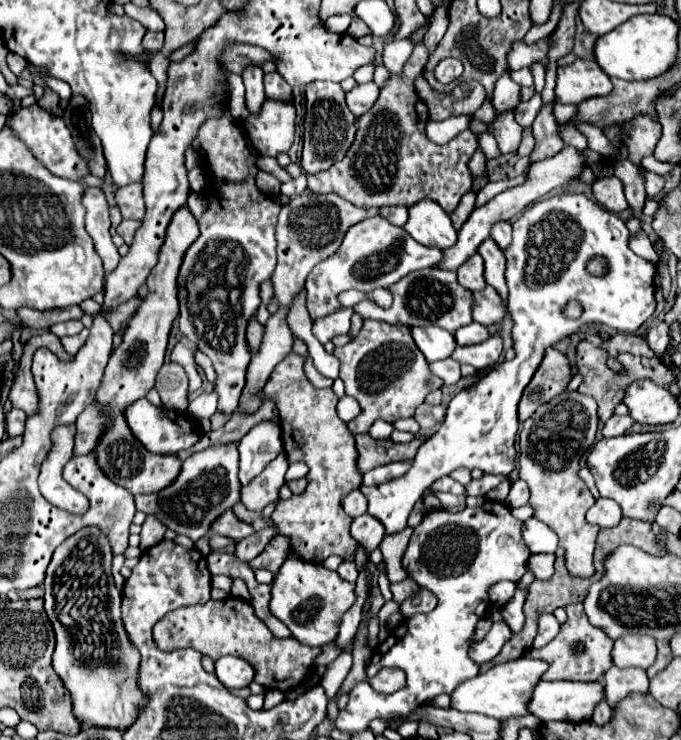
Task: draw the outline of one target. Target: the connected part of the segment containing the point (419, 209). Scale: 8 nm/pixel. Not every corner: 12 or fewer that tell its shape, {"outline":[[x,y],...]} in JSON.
{"outline":[[429,198],[409,206],[403,228],[419,244],[453,246],[449,214]]}

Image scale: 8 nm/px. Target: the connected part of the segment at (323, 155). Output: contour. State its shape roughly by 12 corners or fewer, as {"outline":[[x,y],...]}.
{"outline":[[335,82],[307,84],[307,174],[345,156],[355,116]]}

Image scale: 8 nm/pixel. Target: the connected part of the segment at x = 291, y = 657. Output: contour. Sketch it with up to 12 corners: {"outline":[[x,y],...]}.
{"outline":[[227,596],[169,612],[159,650],[193,648],[253,664],[255,682],[289,692],[321,652],[275,638],[249,602]]}

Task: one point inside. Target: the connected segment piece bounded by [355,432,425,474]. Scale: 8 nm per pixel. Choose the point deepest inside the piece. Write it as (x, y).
(372, 453)

